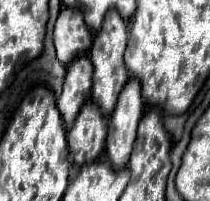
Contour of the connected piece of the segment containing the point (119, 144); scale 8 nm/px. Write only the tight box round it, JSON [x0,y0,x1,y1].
[107,78,143,170]

